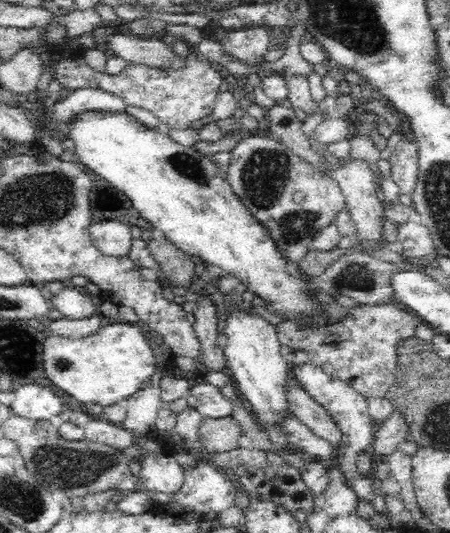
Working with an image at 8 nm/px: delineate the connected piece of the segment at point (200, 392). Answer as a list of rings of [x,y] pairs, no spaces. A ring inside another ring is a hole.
[[[203,380],[194,383],[187,391],[188,406],[195,407],[203,419],[231,417],[233,413],[233,400],[227,399],[221,388],[211,385]]]

